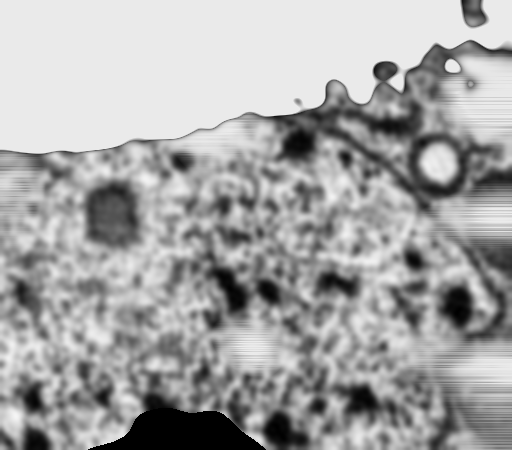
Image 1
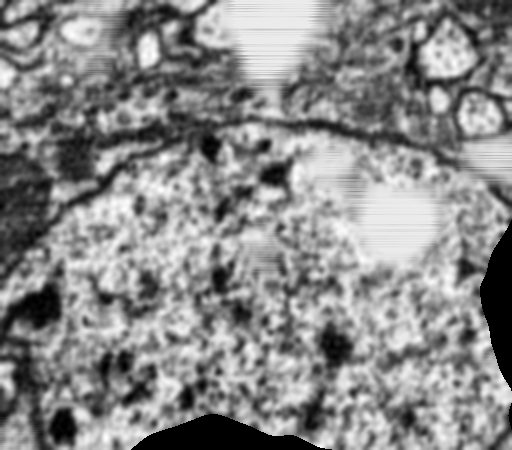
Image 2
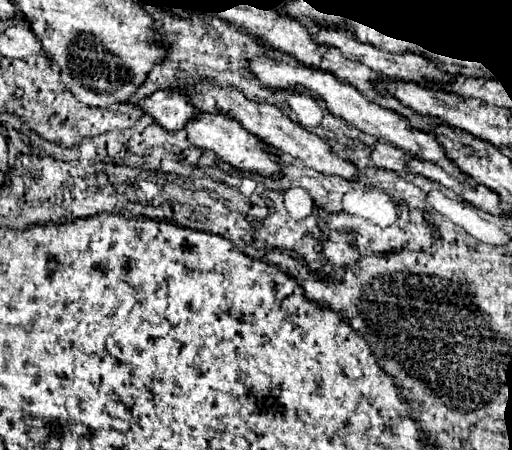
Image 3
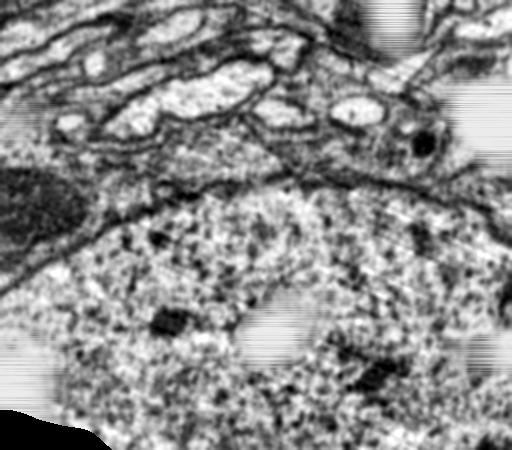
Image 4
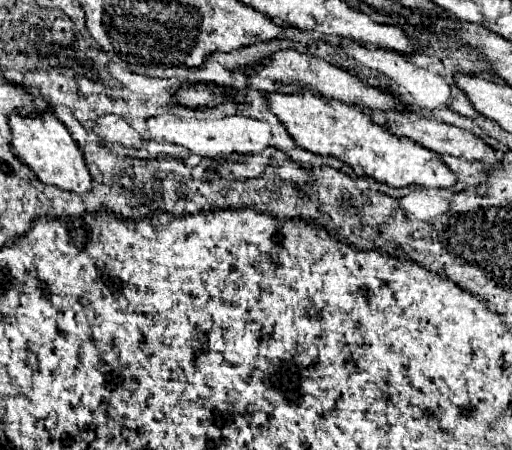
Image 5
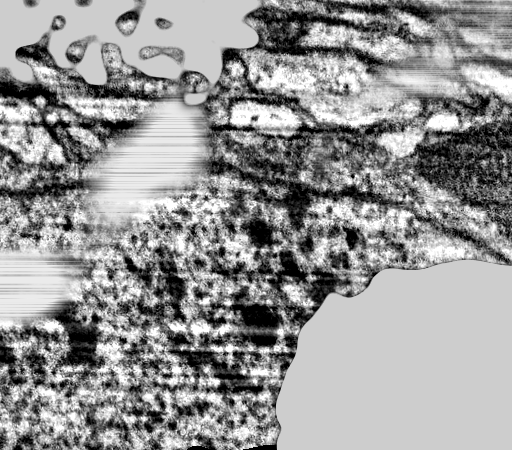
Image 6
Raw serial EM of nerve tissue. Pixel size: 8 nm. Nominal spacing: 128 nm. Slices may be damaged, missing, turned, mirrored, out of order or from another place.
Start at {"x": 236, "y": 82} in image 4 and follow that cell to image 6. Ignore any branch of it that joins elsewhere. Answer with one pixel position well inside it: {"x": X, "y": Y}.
{"x": 334, "y": 87}

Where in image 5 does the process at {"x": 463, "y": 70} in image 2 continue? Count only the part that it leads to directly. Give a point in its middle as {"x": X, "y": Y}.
{"x": 41, "y": 141}

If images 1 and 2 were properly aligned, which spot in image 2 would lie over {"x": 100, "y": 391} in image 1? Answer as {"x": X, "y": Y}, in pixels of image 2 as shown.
{"x": 399, "y": 402}

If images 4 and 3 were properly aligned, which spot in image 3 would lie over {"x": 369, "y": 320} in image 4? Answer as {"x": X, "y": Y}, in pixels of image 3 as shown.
{"x": 69, "y": 368}

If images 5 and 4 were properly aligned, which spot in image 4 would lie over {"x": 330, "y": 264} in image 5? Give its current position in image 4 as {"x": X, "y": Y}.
{"x": 180, "y": 241}

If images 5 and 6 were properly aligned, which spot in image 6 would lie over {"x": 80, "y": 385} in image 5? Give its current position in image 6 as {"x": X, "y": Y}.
{"x": 56, "y": 342}

